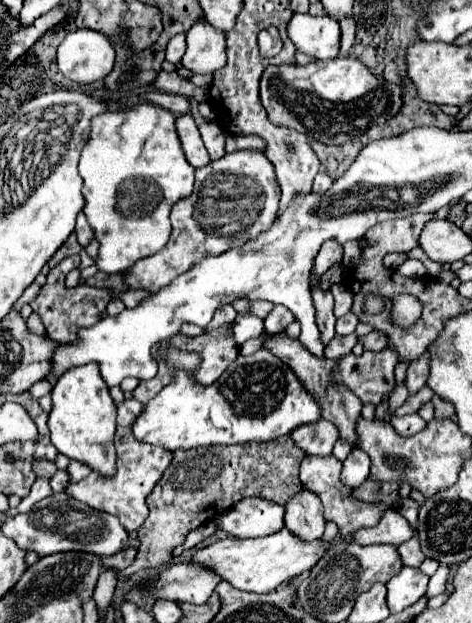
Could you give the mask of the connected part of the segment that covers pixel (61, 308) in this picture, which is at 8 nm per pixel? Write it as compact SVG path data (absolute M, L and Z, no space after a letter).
M79 255L69 257L69 261L61 261L57 267L53 267L47 275L47 285L41 287L39 295L29 303L33 313L37 313L43 321L43 325L47 327L47 335L53 341L59 343L73 343L73 339L77 339L77 331L81 327L89 327L95 325L99 319L97 315L101 311L105 311L107 303L113 299L109 289L83 289L83 287L75 287L75 289L67 289L65 287L65 277L71 269L79 267Z

